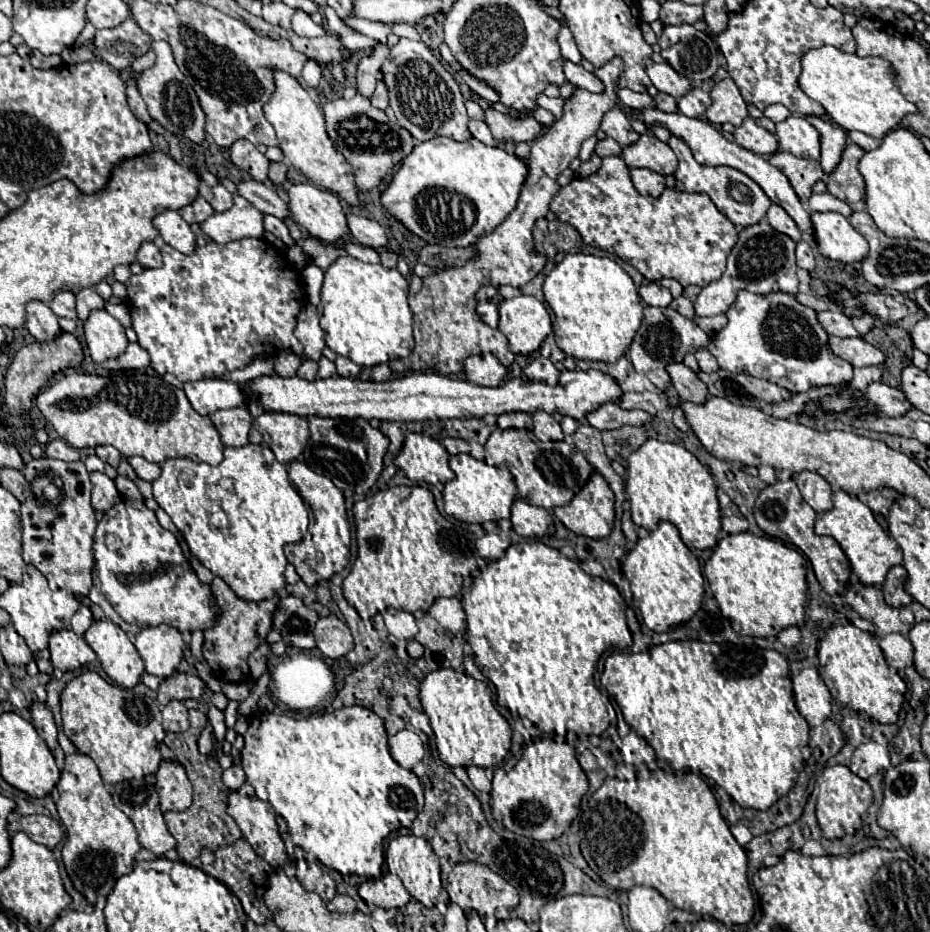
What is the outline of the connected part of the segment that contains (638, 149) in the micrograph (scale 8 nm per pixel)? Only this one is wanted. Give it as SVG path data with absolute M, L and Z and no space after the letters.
M644 133L636 143L624 147L622 159L630 169L644 167L660 175L674 175L678 167L678 159L674 151L666 143L656 139L652 133Z

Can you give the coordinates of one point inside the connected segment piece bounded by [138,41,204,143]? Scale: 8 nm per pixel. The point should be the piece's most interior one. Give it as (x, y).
(171, 101)

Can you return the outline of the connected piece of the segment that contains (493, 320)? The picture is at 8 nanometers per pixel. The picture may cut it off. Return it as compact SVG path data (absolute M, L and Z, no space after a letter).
M494 301L478 303L476 313L478 313L478 317L480 317L484 323L488 323L490 327L498 327L498 305L496 305Z

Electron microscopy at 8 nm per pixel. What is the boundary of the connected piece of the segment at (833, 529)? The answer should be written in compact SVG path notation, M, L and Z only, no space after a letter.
M836 491L832 495L832 501L834 501L834 507L816 519L816 525L814 525L816 535L830 535L840 543L840 547L844 549L852 565L852 571L858 575L858 579L864 585L882 585L888 569L902 563L902 551L898 543L878 525L870 507L864 505L860 499L844 491Z

